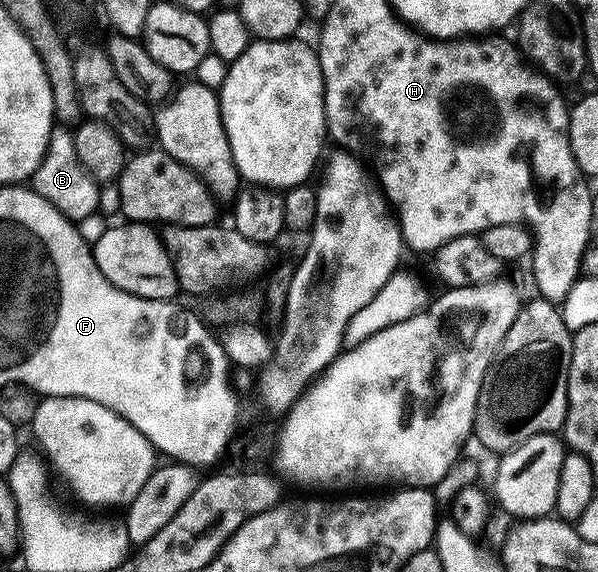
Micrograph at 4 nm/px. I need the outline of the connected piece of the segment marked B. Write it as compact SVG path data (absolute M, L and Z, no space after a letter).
M68 126L53 127L42 162L30 177L30 187L33 192L46 198L46 202L50 202L50 206L54 206L54 210L61 212L67 220L78 222L101 207L101 185L88 173L86 166L82 166L78 150L74 150L72 133L73 129Z

